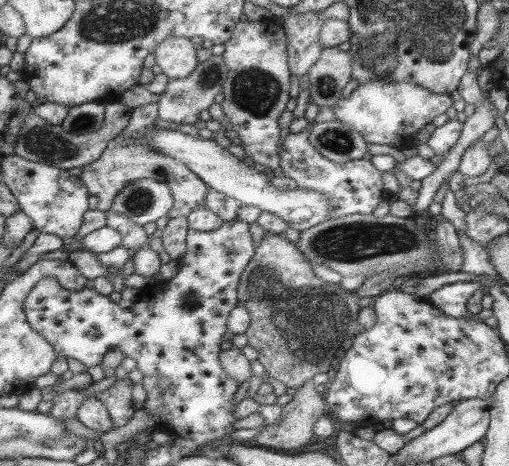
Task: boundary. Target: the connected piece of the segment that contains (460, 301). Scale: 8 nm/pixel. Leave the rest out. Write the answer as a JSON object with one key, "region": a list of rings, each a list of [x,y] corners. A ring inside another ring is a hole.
{"region":[[[458,281],[433,290],[427,300],[447,316],[467,319],[466,302],[476,290],[485,291],[485,287],[478,281]]]}

